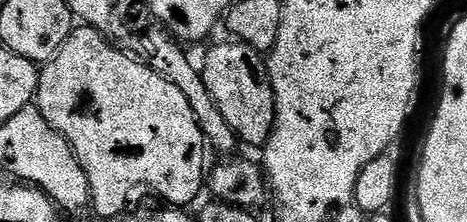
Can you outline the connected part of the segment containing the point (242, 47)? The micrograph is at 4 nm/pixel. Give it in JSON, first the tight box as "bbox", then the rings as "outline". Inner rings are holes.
{"bbox":[202,40,276,147],"outline":[[[227,40],[220,42],[204,58],[202,73],[204,83],[218,104],[218,112],[226,124],[234,128],[237,139],[248,146],[263,147],[276,126],[276,97],[268,75],[266,58],[263,53],[250,48],[244,42]]]}

